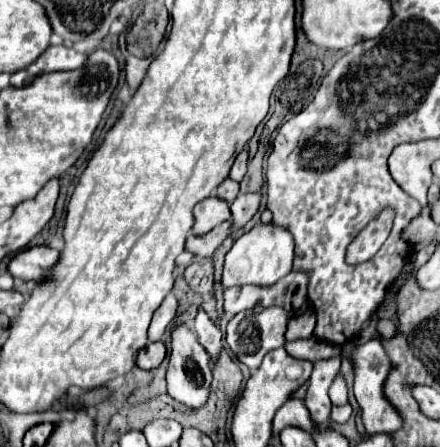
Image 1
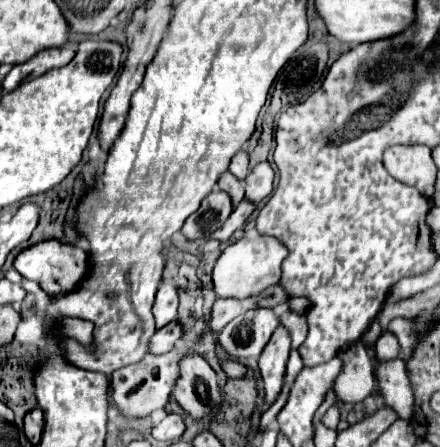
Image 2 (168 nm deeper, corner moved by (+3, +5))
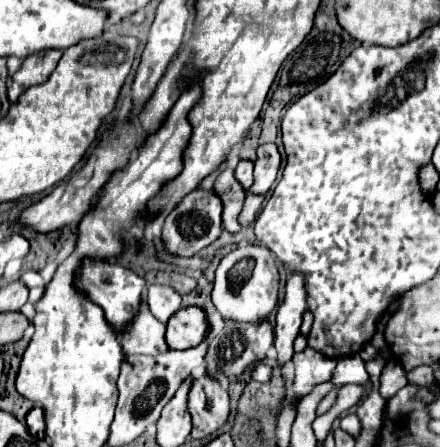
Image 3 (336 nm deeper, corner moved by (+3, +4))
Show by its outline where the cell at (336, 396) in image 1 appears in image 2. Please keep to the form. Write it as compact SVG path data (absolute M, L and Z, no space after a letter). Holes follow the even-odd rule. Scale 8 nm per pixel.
M336 404L336 406L332 406L326 414L324 414L324 418L322 418L322 422L328 426L328 428L332 428L332 430L336 430L336 426L338 426L338 422L340 422L340 404Z

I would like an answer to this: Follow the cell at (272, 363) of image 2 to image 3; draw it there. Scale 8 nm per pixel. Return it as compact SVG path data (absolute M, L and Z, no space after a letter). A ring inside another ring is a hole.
M300 271L290 273L286 283L284 303L278 307L276 329L274 329L274 347L278 351L280 365L288 363L294 355L292 341L300 333L302 315L306 311L306 277Z

